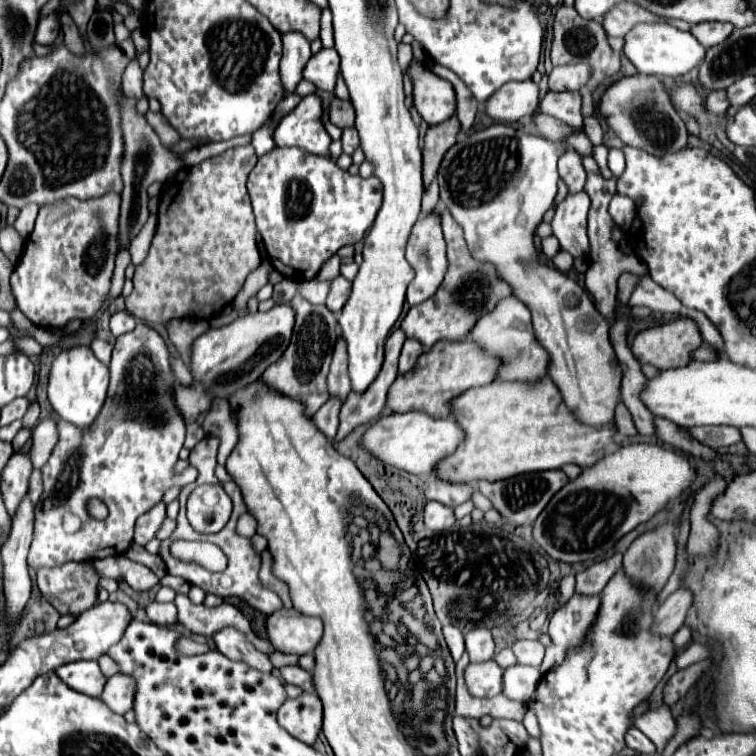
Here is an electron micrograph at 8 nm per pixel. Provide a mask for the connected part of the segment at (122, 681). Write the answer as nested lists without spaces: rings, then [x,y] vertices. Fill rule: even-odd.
[[[115,674],[107,680],[105,690],[99,696],[113,712],[125,714],[133,706],[133,682],[123,674]]]

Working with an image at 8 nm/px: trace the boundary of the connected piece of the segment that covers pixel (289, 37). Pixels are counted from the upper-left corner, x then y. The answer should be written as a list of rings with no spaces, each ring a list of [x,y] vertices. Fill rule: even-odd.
[[[285,34],[283,36],[283,58],[281,58],[281,84],[283,84],[283,98],[295,92],[297,84],[303,78],[303,68],[311,58],[309,42],[303,38],[303,34]]]

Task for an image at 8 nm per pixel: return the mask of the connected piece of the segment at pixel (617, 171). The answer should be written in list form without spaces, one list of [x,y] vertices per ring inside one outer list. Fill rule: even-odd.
[[[617,148],[609,150],[609,170],[613,172],[613,176],[621,176],[625,170],[625,158],[623,152]]]

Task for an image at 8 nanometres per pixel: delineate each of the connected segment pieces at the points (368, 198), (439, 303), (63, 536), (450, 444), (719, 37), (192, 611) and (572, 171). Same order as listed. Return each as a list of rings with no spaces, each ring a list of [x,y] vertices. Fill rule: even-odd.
[[[273,148],[259,158],[257,166],[249,174],[247,190],[251,196],[257,230],[263,236],[263,244],[271,258],[271,264],[277,272],[291,280],[313,280],[327,258],[331,258],[341,246],[357,244],[363,240],[365,232],[371,228],[379,206],[381,206],[381,182],[379,178],[361,178],[351,176],[347,170],[341,170],[329,158],[315,158],[303,154],[299,148]]]
[[[439,206],[439,218],[441,218],[441,228],[443,228],[445,242],[447,242],[449,270],[447,270],[445,280],[441,282],[439,290],[423,304],[413,306],[401,322],[401,330],[405,332],[405,336],[421,342],[421,346],[425,350],[431,350],[431,346],[443,338],[465,340],[483,314],[493,312],[493,308],[503,298],[513,296],[513,288],[499,276],[499,272],[493,264],[481,262],[471,256],[471,252],[465,244],[465,238],[463,238],[463,228],[453,220],[451,212],[445,206]]]
[[[139,322],[133,332],[117,338],[109,370],[111,384],[107,402],[103,406],[103,414],[99,414],[99,418],[95,420],[93,430],[87,430],[87,434],[83,434],[63,418],[55,416],[59,440],[49,460],[41,468],[43,494],[35,504],[35,530],[27,558],[29,566],[35,570],[39,566],[61,566],[69,560],[93,562],[125,554],[133,544],[133,524],[137,516],[153,508],[171,486],[183,488],[197,478],[197,470],[191,466],[181,476],[173,476],[173,466],[185,440],[185,422],[183,418],[179,418],[179,414],[175,414],[175,406],[171,406],[171,398],[167,398],[167,394],[171,394],[171,382],[175,382],[175,378],[169,366],[169,352],[163,338],[153,328]],[[91,498],[103,500],[109,508],[109,516],[105,520],[97,520],[89,514],[87,504]]]
[[[421,410],[383,416],[379,422],[371,424],[363,436],[363,448],[367,448],[373,456],[417,476],[435,472],[439,462],[451,456],[461,442],[465,442],[465,430],[455,418],[433,418]]]
[[[705,22],[705,24],[695,24],[691,28],[691,34],[705,46],[717,46],[725,42],[733,32],[733,26],[729,22]]]
[[[177,594],[175,606],[179,610],[179,622],[193,634],[213,636],[215,630],[221,630],[223,626],[239,626],[239,630],[247,630],[247,634],[251,634],[251,642],[255,642],[259,650],[263,650],[266,654],[276,651],[268,640],[257,638],[251,632],[245,616],[237,610],[237,607],[227,602],[217,607],[207,607],[203,604],[193,604],[187,594]]]
[[[569,150],[567,156],[559,160],[559,174],[567,184],[569,194],[577,194],[583,190],[585,182],[585,168],[581,166],[581,156],[575,150]]]

